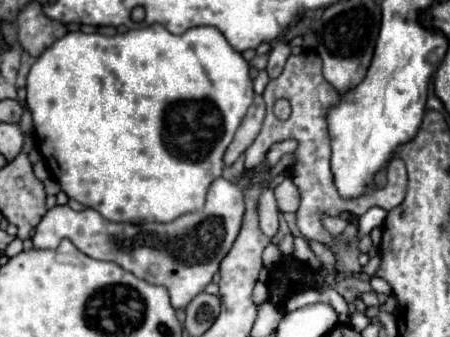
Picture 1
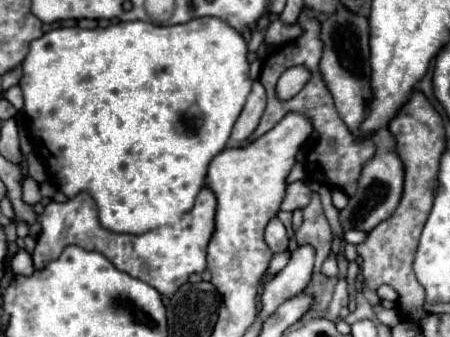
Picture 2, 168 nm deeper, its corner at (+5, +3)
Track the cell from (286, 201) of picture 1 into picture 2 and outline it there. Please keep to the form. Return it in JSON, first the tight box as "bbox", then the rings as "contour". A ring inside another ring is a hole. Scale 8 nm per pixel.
{"bbox":[280,181,312,211],"contour":[[[294,181],[288,185],[286,189],[286,197],[280,205],[282,211],[296,211],[296,209],[304,209],[310,203],[312,191],[304,181]]]}

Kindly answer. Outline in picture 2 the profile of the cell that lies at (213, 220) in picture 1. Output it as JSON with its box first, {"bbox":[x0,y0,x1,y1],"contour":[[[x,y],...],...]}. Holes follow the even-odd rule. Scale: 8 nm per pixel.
{"bbox":[34,187,216,297],"contour":[[[204,187],[196,197],[194,207],[188,213],[184,213],[182,229],[168,227],[160,231],[148,231],[144,235],[124,235],[100,227],[96,203],[88,193],[80,193],[74,199],[68,199],[66,203],[52,201],[46,205],[44,213],[38,219],[42,225],[42,233],[34,249],[34,267],[44,269],[48,261],[60,257],[66,245],[78,245],[88,251],[102,253],[112,261],[116,269],[146,281],[160,295],[172,297],[176,289],[184,285],[192,273],[202,273],[206,269],[206,245],[214,231],[214,213],[216,213],[216,197],[208,187]]]}

